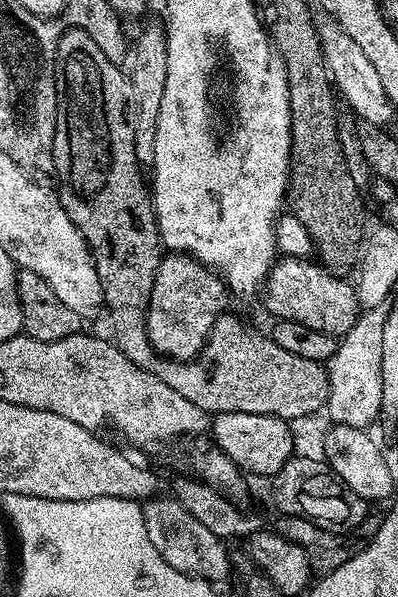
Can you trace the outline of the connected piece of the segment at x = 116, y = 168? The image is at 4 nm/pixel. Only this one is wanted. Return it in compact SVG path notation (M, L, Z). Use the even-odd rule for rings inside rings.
M68 28L66 31L60 32L59 40L55 42L55 52L53 54L54 77L55 90L53 90L53 96L57 107L57 119L55 120L55 134L53 135L53 159L55 160L53 173L54 176L59 176L57 196L61 207L65 207L65 215L69 215L72 223L79 228L91 252L91 258L97 269L97 279L101 279L105 317L107 313L108 319L111 320L111 329L115 332L113 340L116 347L137 367L141 367L149 373L156 373L165 383L169 383L169 387L173 387L177 391L177 395L185 395L185 399L197 401L208 415L228 413L229 411L249 411L249 415L273 415L274 417L292 419L291 417L307 417L310 413L317 412L318 409L320 412L326 406L327 396L329 395L329 379L327 378L326 368L320 362L301 359L301 355L293 355L291 352L282 349L282 347L277 347L277 343L273 343L270 335L263 335L260 341L247 341L250 339L251 333L245 326L239 325L239 321L235 317L220 315L217 318L215 326L211 329L210 335L207 336L206 343L203 344L202 351L199 352L198 357L193 361L173 361L155 352L155 348L151 345L151 340L147 334L147 308L153 291L153 279L157 275L157 267L159 266L161 242L159 240L159 224L155 222L155 202L148 186L147 189L143 186L143 177L139 174L141 163L135 154L135 126L129 116L129 106L133 101L130 76L120 66L109 63L109 59L105 59L105 54L101 52L101 47L97 47L97 43L93 43L93 39L84 29Z

